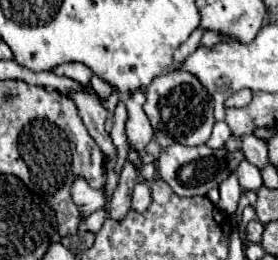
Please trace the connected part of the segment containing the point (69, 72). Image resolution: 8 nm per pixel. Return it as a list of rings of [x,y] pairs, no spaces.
[[[61,63],[53,69],[53,73],[57,75],[65,75],[81,85],[89,85],[89,79],[91,79],[91,69],[87,69],[83,63]]]

